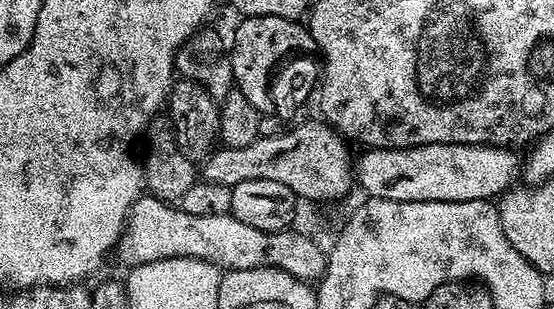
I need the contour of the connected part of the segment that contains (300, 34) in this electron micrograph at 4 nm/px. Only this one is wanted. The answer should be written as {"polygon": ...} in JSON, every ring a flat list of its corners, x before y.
{"polygon":[[244,17,239,20,240,24,236,27,236,32,233,33,232,39,230,37,230,56,233,65,233,81,235,90,242,93,242,97,246,97,246,101,250,101,250,105,254,105,254,109,258,109,261,113,268,113,273,110,272,93,270,90,270,84,273,80,274,72,285,61,291,59,293,56,311,56,316,51,316,42,314,37,309,33,307,26,303,22,294,19,283,19,282,17]]}

